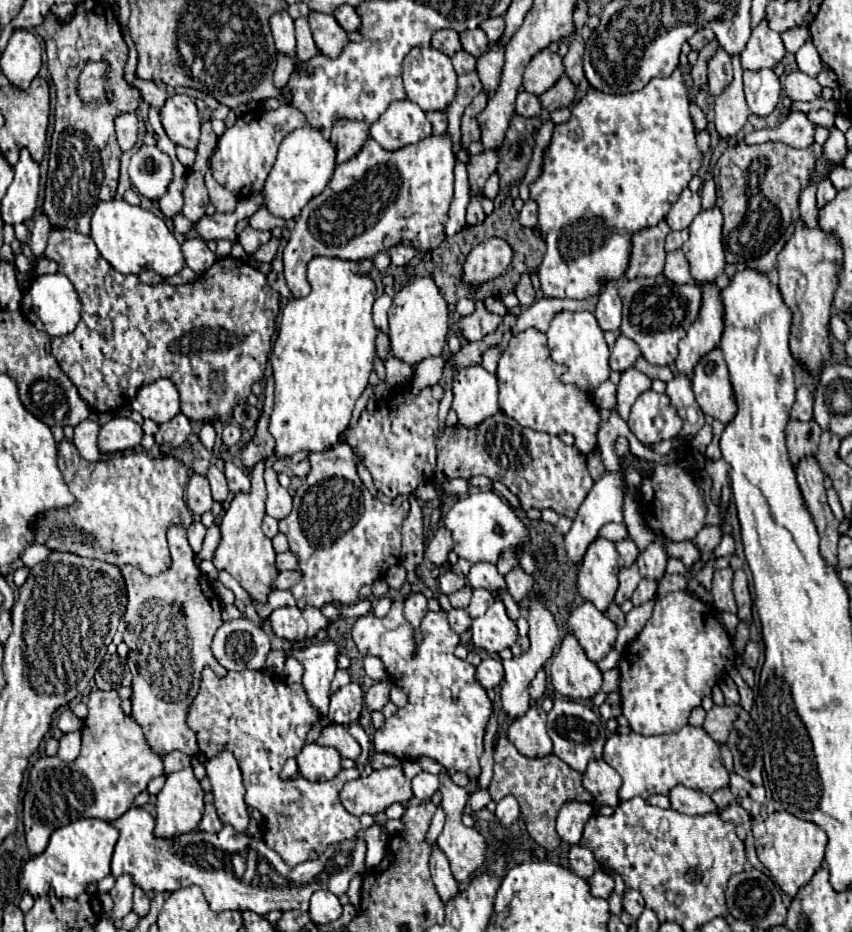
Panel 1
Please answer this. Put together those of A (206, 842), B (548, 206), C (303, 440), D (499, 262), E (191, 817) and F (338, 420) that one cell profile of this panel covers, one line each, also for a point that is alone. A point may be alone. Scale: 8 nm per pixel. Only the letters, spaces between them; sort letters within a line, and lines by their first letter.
A
B
C F
D
E

